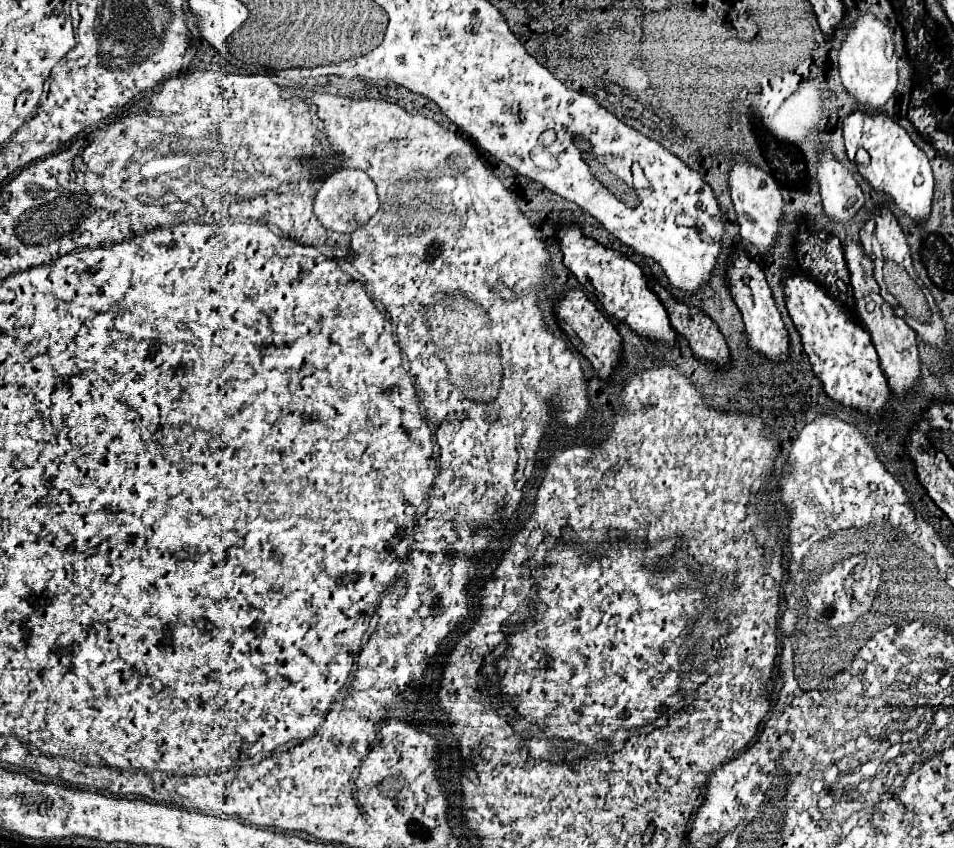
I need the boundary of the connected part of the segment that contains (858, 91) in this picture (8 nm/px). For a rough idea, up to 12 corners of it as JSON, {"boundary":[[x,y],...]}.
{"boundary":[[864,11],[838,53],[842,83],[880,109],[898,75],[890,29]]}

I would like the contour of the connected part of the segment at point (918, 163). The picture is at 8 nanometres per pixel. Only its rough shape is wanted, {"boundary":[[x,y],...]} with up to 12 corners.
{"boundary":[[884,113],[844,119],[848,159],[914,221],[930,215],[924,151]]}

